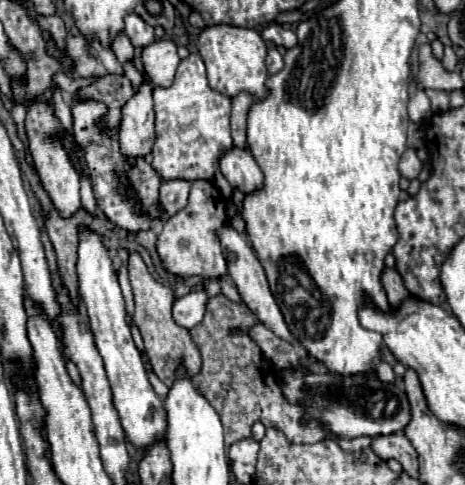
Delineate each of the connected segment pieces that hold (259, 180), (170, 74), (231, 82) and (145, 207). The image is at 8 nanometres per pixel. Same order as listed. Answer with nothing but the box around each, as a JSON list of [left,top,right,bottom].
[[220,147,264,195],[142,41,180,87],[196,25,268,99],[70,101,160,233]]

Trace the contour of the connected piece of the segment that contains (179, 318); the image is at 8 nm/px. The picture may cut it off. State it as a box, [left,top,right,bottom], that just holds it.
[172,289,208,329]

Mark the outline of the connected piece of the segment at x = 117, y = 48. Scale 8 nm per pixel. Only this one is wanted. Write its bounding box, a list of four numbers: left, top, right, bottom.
[112,33,134,63]

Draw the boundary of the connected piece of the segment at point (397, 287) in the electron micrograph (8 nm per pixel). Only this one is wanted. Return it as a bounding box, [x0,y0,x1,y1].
[380,267,410,307]

